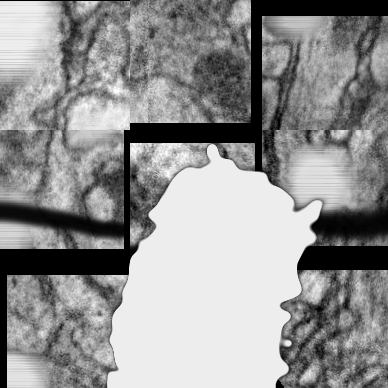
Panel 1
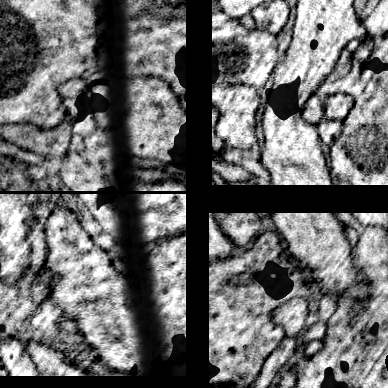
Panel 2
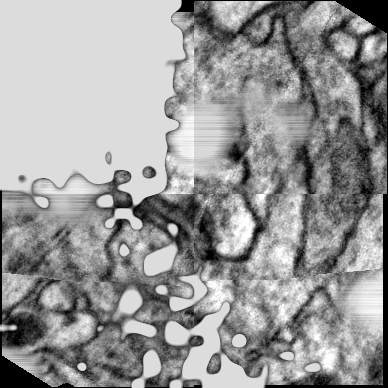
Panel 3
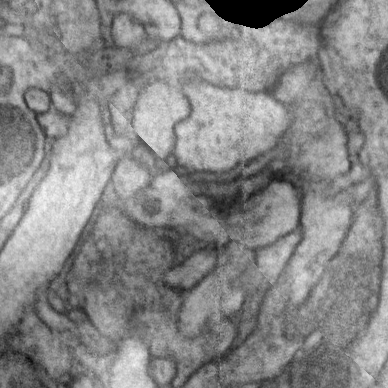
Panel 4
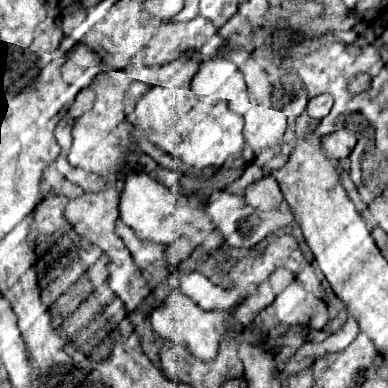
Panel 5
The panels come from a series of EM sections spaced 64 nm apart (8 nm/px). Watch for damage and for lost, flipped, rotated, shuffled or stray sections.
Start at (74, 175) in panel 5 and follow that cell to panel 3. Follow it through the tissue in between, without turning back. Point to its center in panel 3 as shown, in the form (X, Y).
(320, 304)

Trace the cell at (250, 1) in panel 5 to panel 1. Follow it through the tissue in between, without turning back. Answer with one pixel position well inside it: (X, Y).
(272, 60)

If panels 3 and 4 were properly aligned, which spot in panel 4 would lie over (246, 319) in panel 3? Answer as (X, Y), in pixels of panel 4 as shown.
(307, 117)

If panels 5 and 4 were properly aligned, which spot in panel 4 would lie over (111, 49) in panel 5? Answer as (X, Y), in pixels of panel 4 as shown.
(269, 69)

